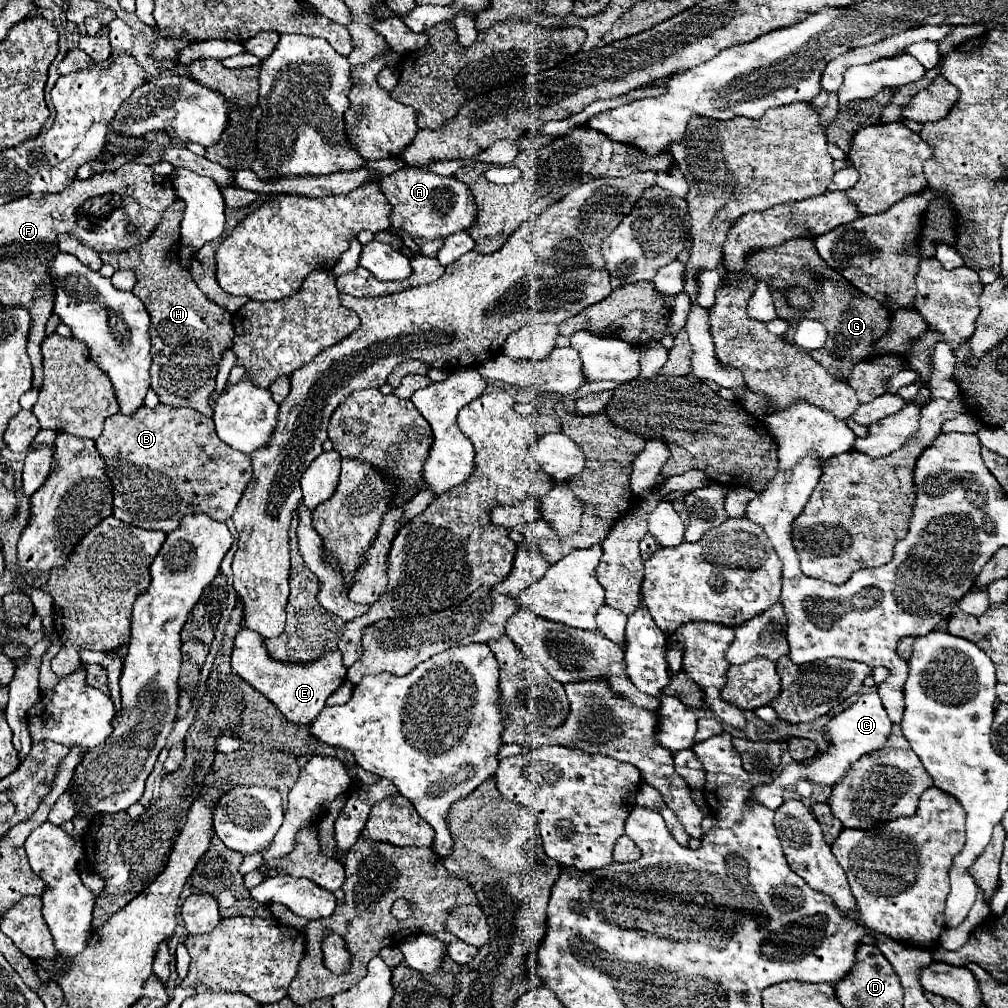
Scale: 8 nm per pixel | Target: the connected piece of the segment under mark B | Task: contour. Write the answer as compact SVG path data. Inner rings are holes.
M158 404L156 408L140 406L134 414L114 414L104 422L104 430L96 440L96 450L106 462L108 478L114 494L114 516L126 524L144 530L172 532L186 514L208 514L214 520L226 522L236 510L242 492L252 478L250 456L232 450L224 444L214 430L214 422L192 408L172 408Z

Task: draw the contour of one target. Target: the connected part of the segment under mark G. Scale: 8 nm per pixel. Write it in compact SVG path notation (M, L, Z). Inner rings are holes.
M806 238L788 240L786 244L770 250L760 250L746 260L746 272L752 274L756 280L768 282L772 288L772 298L778 317L786 316L792 322L798 322L802 318L812 318L824 324L828 332L828 340L820 350L812 350L812 358L824 366L836 380L848 380L852 368L866 360L872 354L872 346L880 336L888 332L890 326L890 314L880 302L874 298L868 298L860 290L856 290L848 280L844 280L838 272L834 272L826 262L818 256L814 242ZM778 266L778 272L774 272ZM792 286L802 286L812 294L812 310L792 310L785 300L786 290Z

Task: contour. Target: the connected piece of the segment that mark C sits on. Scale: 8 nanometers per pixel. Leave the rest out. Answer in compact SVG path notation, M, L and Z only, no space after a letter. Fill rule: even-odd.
M876 692L860 696L850 708L836 714L826 724L826 732L830 734L830 742L832 742L832 748L826 752L826 756L816 756L808 762L788 764L786 768L782 768L782 772L778 774L778 778L772 784L762 784L762 786L754 788L754 800L768 806L770 810L776 810L784 802L784 798L782 798L784 786L796 784L802 778L808 778L812 784L822 786L822 788L834 786L846 774L846 770L852 762L856 762L864 754L870 754L874 750L878 750L880 746L884 746L884 742L890 736L890 728L892 728L892 722L890 722L890 718L888 718L882 702L880 702L880 696Z

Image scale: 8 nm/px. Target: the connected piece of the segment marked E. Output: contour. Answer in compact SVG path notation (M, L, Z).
M246 626L236 634L234 650L232 650L232 670L252 684L258 692L262 692L282 714L286 720L296 724L310 724L326 706L326 698L346 680L346 668L342 664L342 654L338 650L330 650L312 662L280 662L270 658L264 638Z

